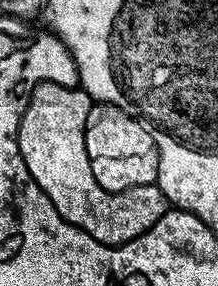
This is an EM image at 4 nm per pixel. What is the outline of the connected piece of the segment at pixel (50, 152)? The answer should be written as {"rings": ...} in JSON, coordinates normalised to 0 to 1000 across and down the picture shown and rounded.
{"rings":[[[183,287],[147,315],[128,371],[83,444],[83,507],[128,580],[128,608],[220,678],[220,706],[317,783],[385,804],[463,853],[564,853],[642,832],[771,734],[761,685],[720,640],[505,675],[440,636],[390,521],[390,462],[422,353],[372,308],[317,308],[257,287]]]}

